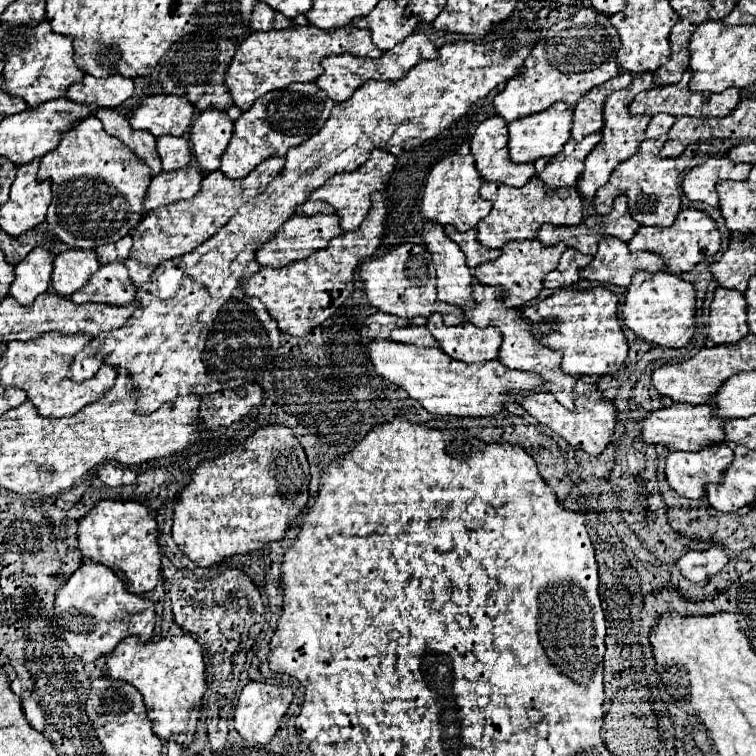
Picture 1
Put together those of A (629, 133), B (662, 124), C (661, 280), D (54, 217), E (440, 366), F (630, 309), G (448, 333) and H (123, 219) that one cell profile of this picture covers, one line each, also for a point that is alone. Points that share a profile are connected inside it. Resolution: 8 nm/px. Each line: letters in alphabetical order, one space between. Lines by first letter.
A
B
C F
D H
E
G

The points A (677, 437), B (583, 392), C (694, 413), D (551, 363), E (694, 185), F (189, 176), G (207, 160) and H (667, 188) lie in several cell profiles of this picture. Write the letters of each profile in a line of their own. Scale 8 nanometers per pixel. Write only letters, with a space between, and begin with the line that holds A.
A C
B
D
E
F
G
H

